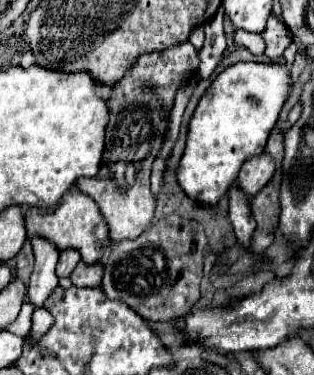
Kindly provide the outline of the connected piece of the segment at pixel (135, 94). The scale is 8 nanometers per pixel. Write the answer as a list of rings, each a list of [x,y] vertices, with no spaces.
[[[181,42],[163,52],[141,54],[121,82],[115,84],[107,100],[109,122],[105,130],[105,150],[101,168],[93,178],[79,178],[75,184],[91,196],[109,224],[113,242],[137,238],[153,220],[157,200],[151,192],[151,164],[163,146],[161,134],[167,130],[167,118],[173,108],[173,98],[183,78],[199,66],[197,50],[191,42]]]

